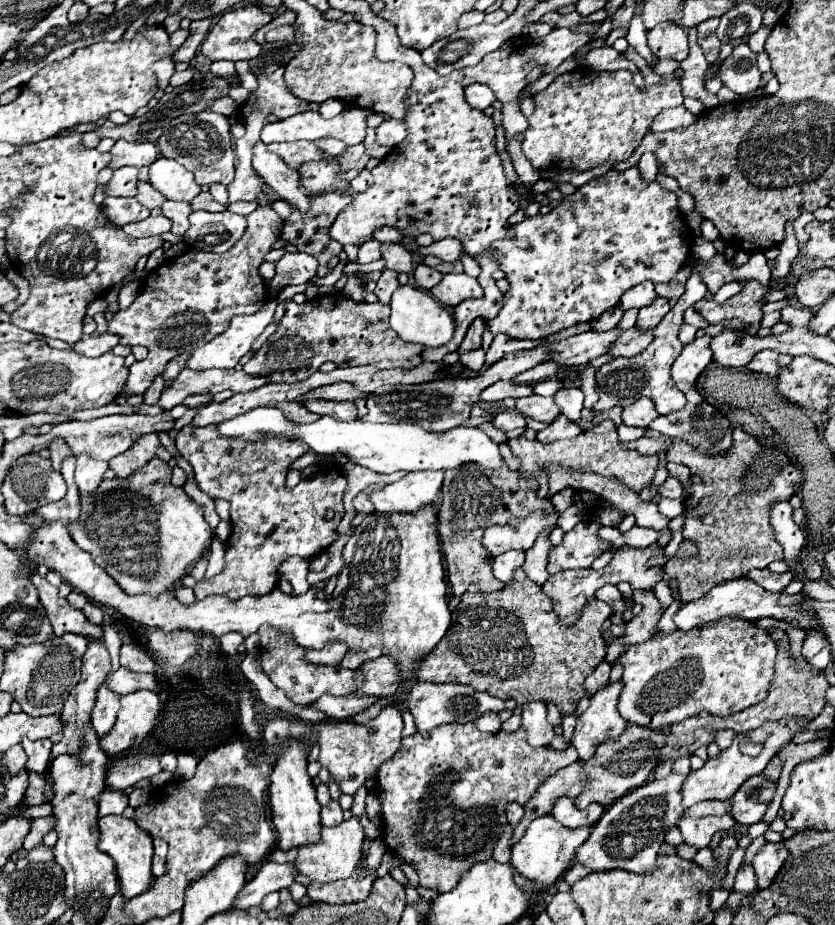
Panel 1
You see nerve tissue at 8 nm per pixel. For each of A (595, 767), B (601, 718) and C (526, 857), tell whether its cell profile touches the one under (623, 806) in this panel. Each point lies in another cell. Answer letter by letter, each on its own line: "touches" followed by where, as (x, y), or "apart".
A: touches (629, 792)
B: apart
C: touches (579, 845)

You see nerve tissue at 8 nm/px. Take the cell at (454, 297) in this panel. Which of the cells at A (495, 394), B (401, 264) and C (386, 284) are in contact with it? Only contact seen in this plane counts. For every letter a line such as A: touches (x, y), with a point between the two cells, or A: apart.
A: apart
B: apart
C: apart

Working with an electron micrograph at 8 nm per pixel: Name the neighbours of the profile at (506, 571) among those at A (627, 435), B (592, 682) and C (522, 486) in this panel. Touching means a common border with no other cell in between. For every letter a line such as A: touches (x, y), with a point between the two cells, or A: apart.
A: apart
B: apart
C: touches (493, 573)

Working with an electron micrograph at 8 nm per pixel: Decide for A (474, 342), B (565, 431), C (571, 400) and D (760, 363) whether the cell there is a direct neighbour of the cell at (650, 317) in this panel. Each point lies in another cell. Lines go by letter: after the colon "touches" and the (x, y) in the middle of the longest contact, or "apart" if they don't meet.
A: apart
B: apart
C: apart
D: apart

